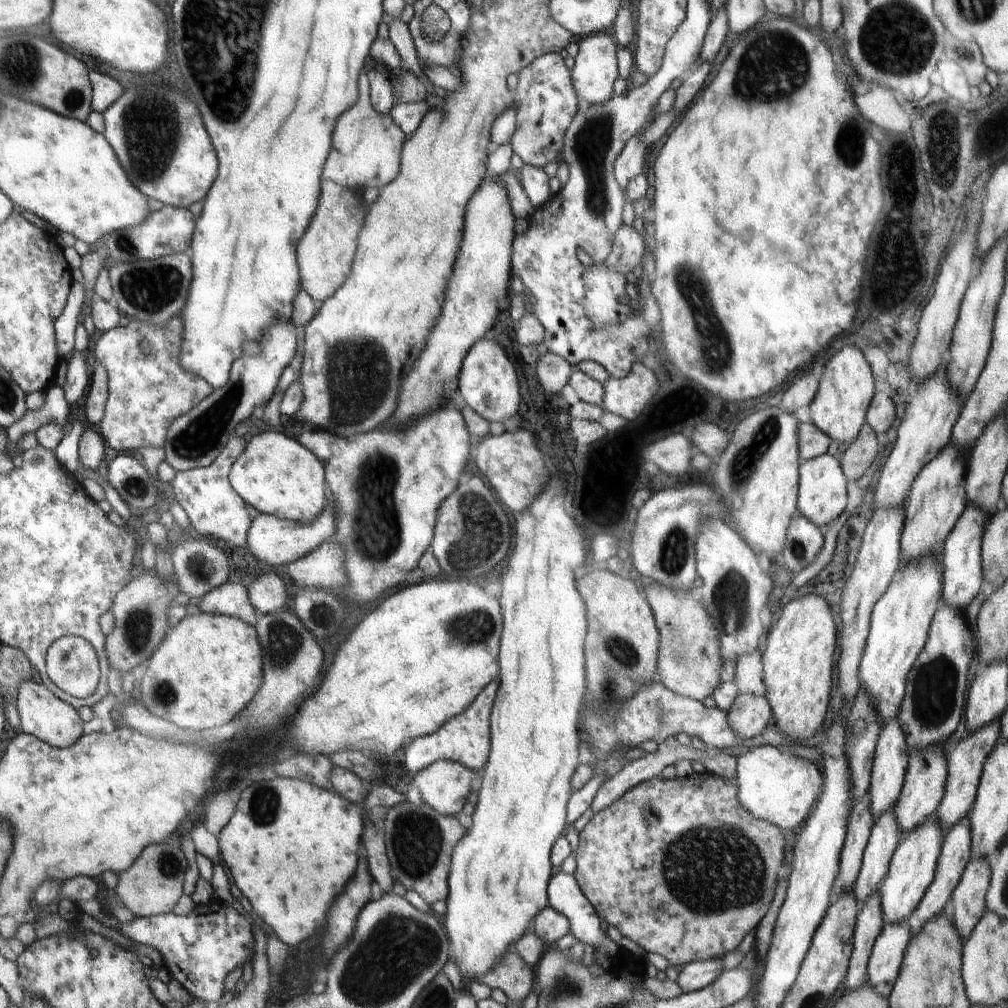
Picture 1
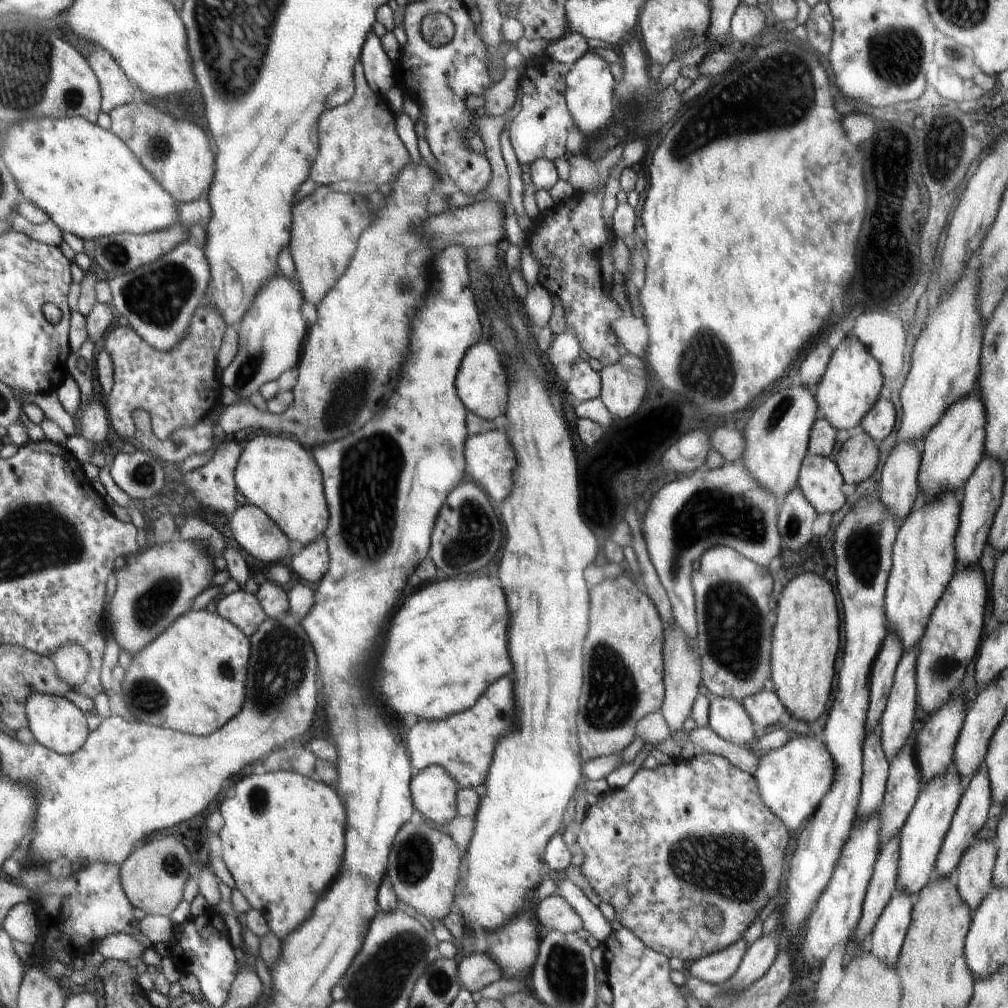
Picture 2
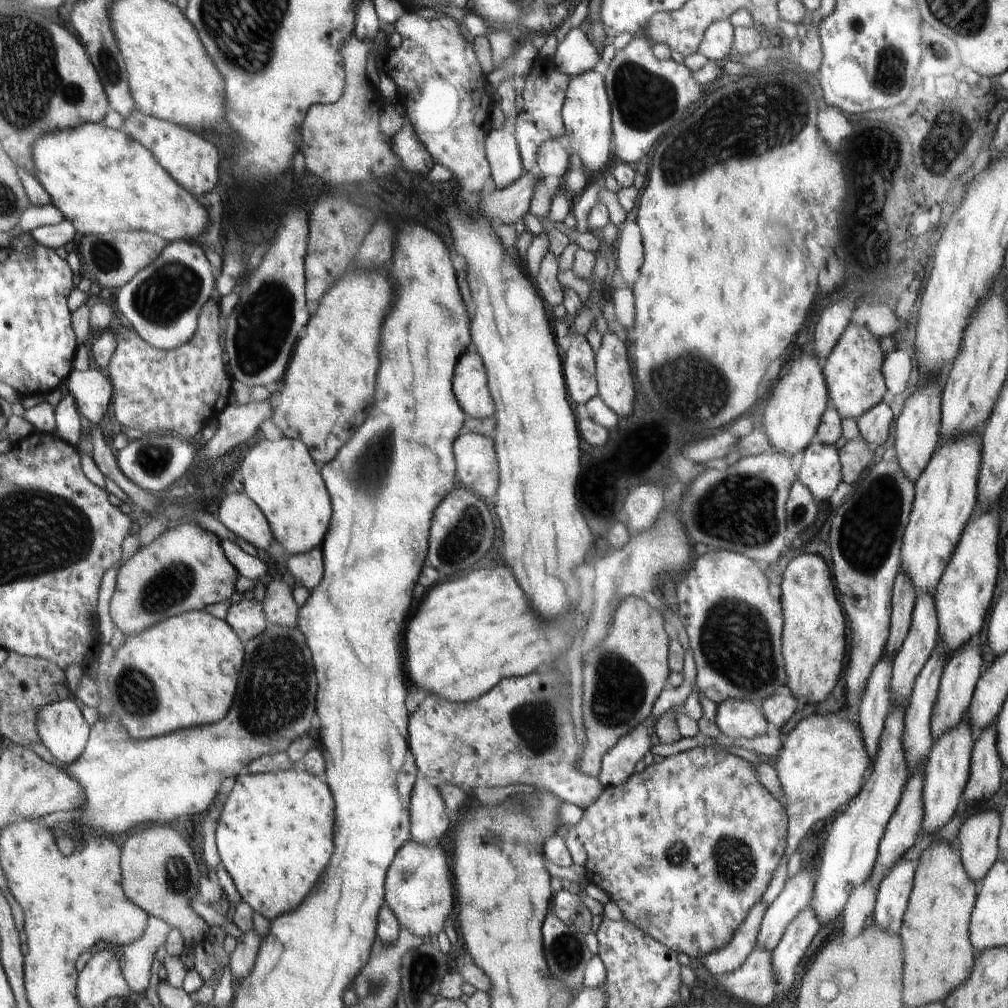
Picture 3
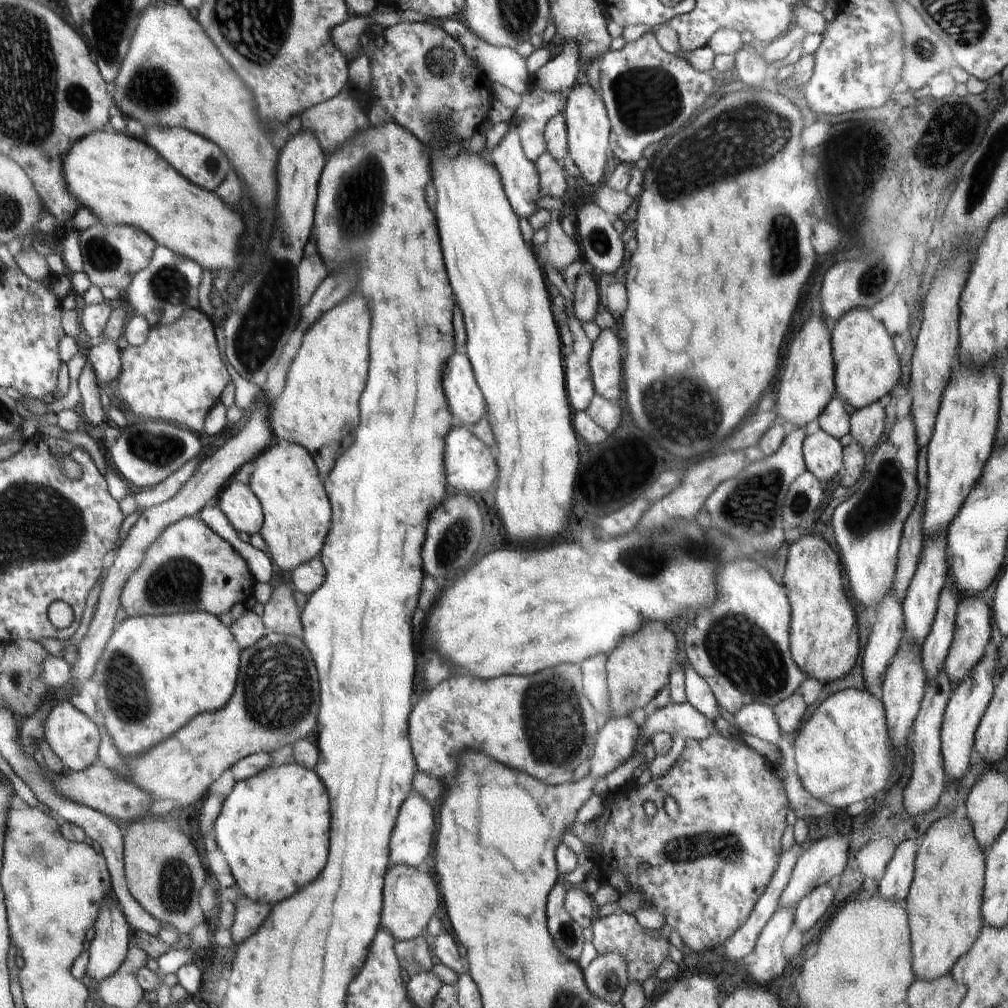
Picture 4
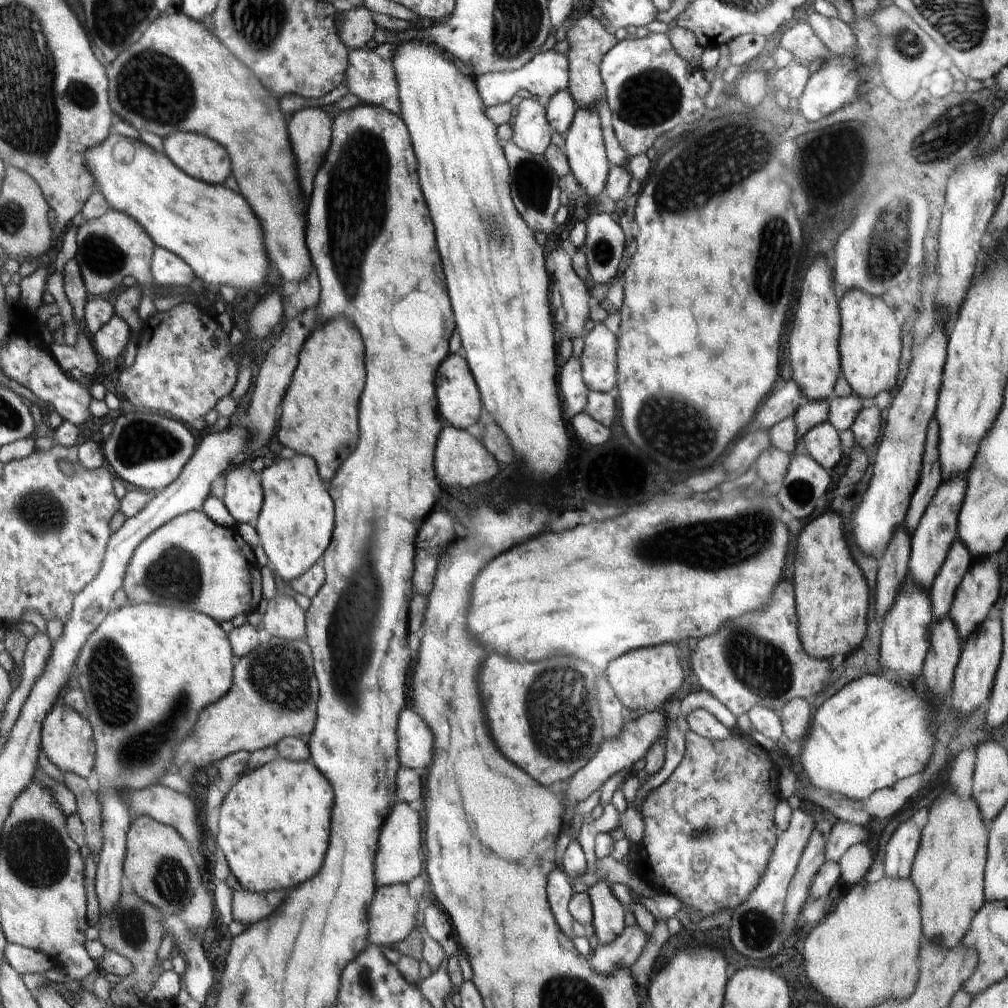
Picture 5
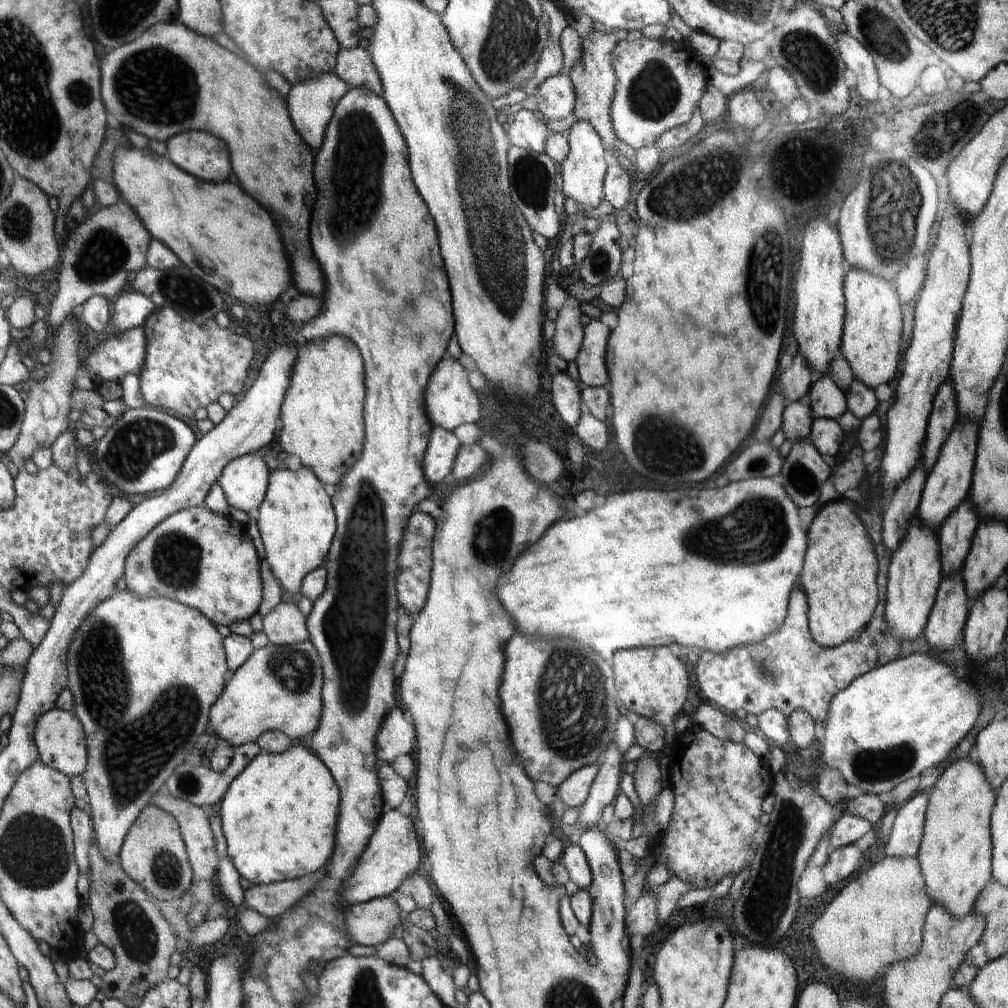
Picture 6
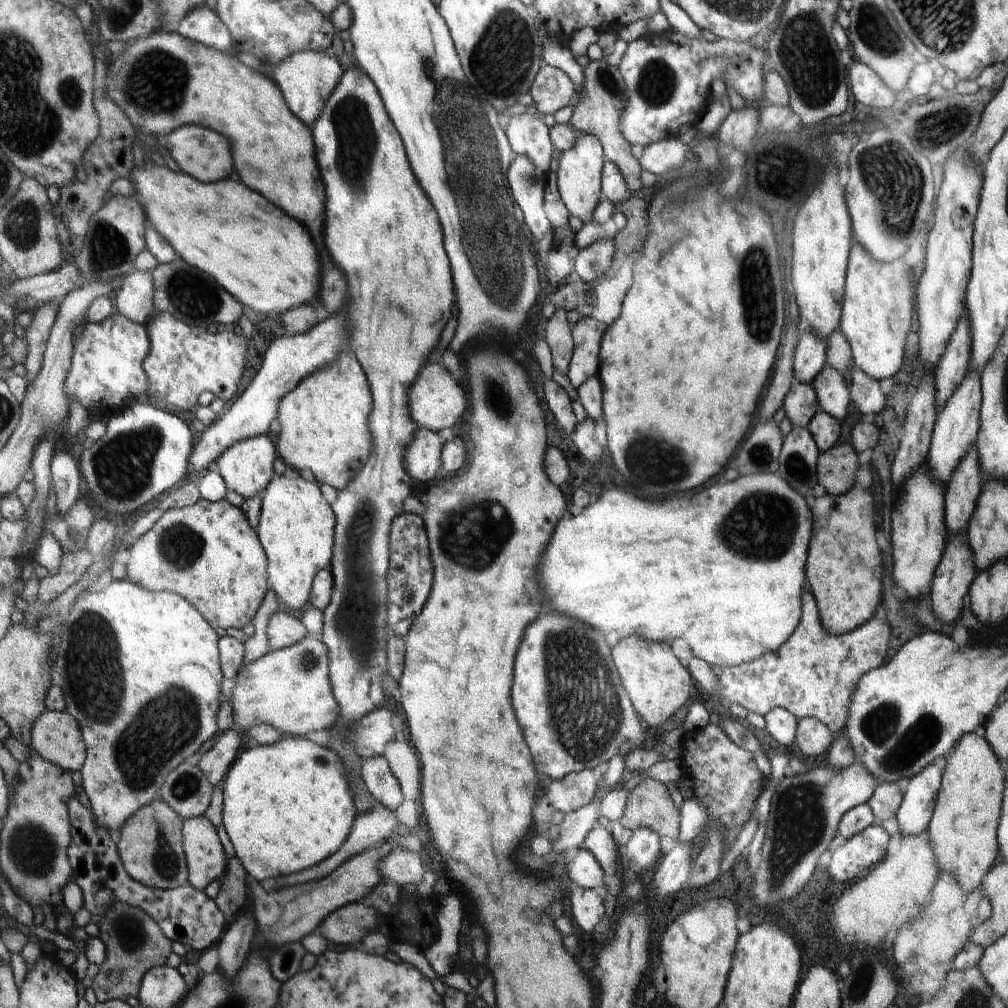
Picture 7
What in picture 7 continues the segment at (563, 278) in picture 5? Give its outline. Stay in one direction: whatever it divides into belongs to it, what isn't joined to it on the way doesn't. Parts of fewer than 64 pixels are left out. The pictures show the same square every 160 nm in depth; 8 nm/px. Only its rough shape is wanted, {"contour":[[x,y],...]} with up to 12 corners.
{"contour":[[566,308],[542,321],[553,366],[568,372],[575,345]]}

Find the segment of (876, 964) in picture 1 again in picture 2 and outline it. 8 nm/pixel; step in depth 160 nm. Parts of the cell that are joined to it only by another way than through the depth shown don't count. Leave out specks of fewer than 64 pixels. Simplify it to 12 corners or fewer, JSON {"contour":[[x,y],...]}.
{"contour":[[897,882],[874,925],[871,953],[894,967],[912,920]]}

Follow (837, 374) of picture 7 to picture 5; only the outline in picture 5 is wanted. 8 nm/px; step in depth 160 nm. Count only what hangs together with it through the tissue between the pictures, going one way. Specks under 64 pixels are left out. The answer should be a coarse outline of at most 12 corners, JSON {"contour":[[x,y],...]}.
{"contour":[[801,396],[793,416],[800,439],[795,452],[804,451],[803,436],[827,420],[828,400]]}

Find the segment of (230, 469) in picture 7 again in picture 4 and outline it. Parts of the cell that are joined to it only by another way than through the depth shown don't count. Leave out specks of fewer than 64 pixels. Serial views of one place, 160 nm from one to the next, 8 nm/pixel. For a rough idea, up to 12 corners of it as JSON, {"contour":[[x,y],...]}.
{"contour":[[232,482],[217,507],[244,538],[261,534],[262,503],[250,486]]}

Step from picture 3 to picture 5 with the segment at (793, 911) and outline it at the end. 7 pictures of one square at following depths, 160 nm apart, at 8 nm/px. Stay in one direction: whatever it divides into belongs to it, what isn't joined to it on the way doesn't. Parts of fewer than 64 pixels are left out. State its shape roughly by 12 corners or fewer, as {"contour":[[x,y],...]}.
{"contour":[[837,821],[829,834],[825,860],[838,863],[855,844],[866,842],[864,827]]}

